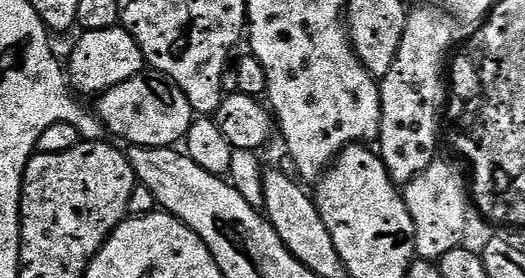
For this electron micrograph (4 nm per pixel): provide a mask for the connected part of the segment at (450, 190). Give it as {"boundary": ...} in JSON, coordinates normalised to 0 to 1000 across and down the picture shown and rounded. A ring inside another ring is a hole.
{"boundary":[[[832,572],[819,586],[819,601],[811,601],[811,615],[804,615],[804,629],[768,669],[770,727],[781,759],[781,788],[789,788],[792,924],[798,935],[836,942],[850,903],[865,903],[886,878],[891,752],[895,766],[895,665],[886,612],[878,608],[861,579]]]}

